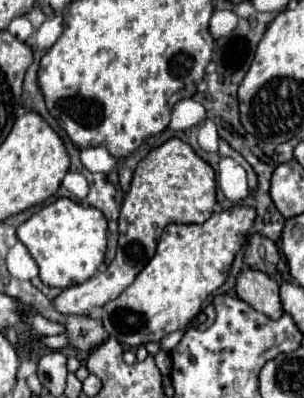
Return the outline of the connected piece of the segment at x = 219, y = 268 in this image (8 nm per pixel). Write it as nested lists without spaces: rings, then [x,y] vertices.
[[[234,205],[232,209],[214,213],[202,225],[170,223],[158,241],[154,257],[136,275],[134,283],[118,299],[102,307],[102,323],[108,335],[124,345],[138,347],[150,341],[158,343],[172,331],[188,327],[200,313],[204,299],[226,281],[254,217],[254,209]]]

